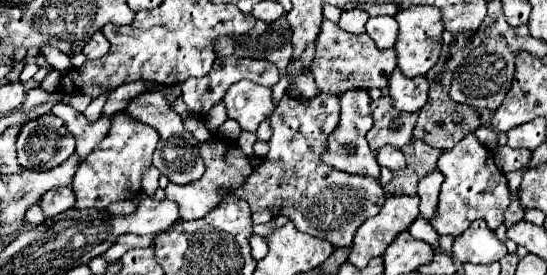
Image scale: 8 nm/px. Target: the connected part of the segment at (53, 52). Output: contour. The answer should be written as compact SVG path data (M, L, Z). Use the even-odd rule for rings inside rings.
M47 46L45 50L41 50L43 52L43 56L47 58L47 62L55 68L55 70L59 70L59 72L63 72L63 74L67 74L73 66L71 66L71 58L67 56L67 54L61 54L57 48L53 48L53 46Z

